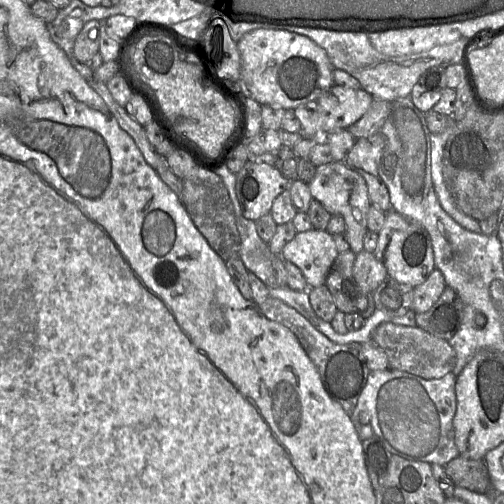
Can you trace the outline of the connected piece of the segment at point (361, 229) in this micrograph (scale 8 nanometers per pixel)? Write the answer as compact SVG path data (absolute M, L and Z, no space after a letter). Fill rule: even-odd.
M332 161L316 168L313 179L308 183L312 198L319 201L331 215L340 215L345 220L345 237L350 250L355 254L364 250L367 229L367 214L371 206L364 179L344 162Z

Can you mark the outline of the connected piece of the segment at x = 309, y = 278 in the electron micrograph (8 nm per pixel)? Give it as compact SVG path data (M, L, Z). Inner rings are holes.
M312 228L297 232L283 247L280 256L301 270L308 288L315 288L325 285L326 277L338 254L333 236L326 230Z

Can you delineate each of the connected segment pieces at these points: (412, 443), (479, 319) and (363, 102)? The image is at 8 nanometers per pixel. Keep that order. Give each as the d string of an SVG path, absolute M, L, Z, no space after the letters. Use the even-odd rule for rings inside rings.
M390 368L381 371L370 371L366 384L359 395L357 405L350 416L351 421L353 417L352 415L358 415L359 418L359 414L361 411L368 411L370 414L369 424L372 426L374 435L380 438L380 440L382 441L382 443L390 453L399 455L408 460L425 461L430 464L439 464L445 466L450 460L460 455L459 450L455 444L455 433L453 428L453 418L456 412L456 404L457 404L456 393L455 393L456 379L457 379L457 375L455 375L452 372L444 375L441 378L424 379L422 377L416 376L408 372L390 369Z
M446 286L430 309L415 314L416 326L427 333L449 340L461 324L483 327L486 317L465 304L459 295Z
M334 84L316 101L321 115L321 134L347 129L366 113L373 100L362 88Z

